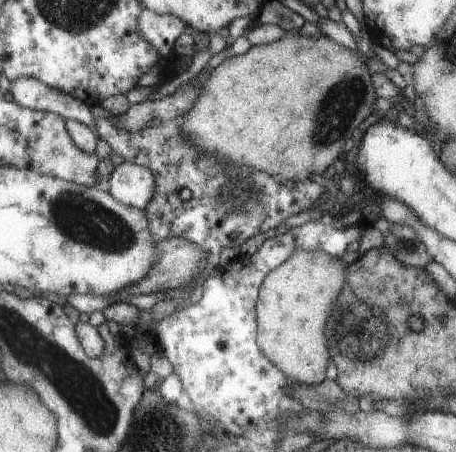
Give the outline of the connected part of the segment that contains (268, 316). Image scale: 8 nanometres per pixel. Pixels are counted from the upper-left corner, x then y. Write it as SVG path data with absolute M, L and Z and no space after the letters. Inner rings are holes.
M297 250L272 270L260 286L259 299L256 302L256 343L269 361L288 378L293 378L295 383L315 385L326 378L325 369L330 355L327 355L325 327L329 311L333 311L333 301L340 295L342 286L346 283L346 279L343 279L343 263L339 258L340 256L332 256L321 250Z

